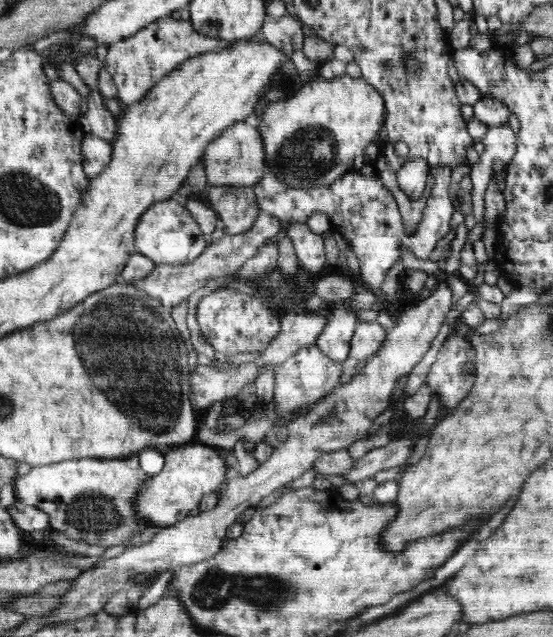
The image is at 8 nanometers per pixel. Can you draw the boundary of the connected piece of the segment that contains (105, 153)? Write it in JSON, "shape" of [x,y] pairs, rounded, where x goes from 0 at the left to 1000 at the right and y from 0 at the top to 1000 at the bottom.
{"shape":[[[157,210],[148,221],[148,257],[156,276],[170,279],[193,262],[203,248],[203,226]]]}

